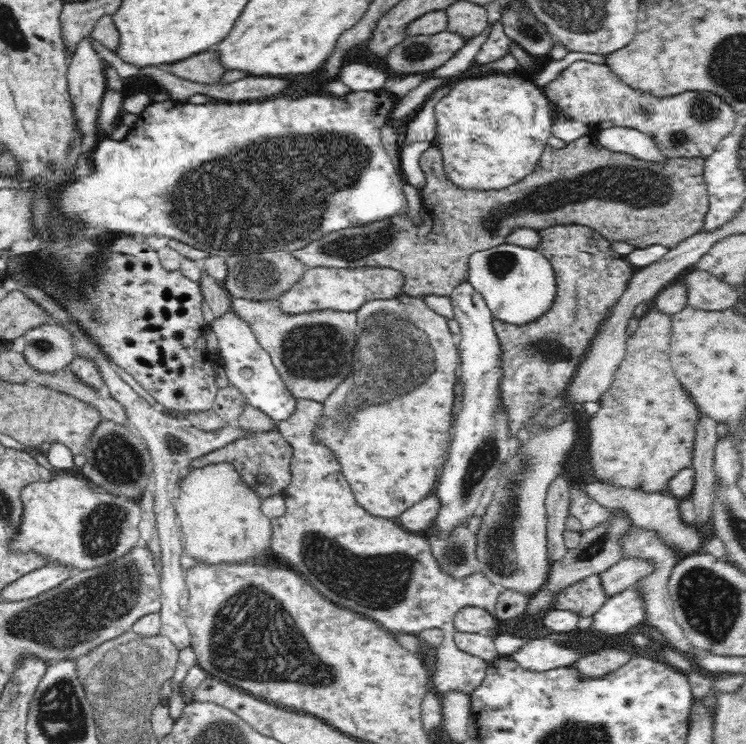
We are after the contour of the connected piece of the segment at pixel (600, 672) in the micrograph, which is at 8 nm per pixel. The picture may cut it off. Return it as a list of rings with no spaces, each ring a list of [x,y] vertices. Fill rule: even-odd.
[[[602,648],[602,650],[584,655],[570,666],[579,670],[581,676],[602,678],[606,676],[606,673],[615,672],[624,666],[633,656],[637,655],[622,648]]]

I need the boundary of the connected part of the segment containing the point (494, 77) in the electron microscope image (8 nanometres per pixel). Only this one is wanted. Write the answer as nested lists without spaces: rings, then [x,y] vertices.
[[[492,72],[492,74],[478,74],[470,76],[461,76],[455,79],[451,84],[450,94],[444,96],[442,100],[435,105],[434,117],[436,117],[436,145],[442,149],[442,160],[444,160],[444,171],[448,175],[448,179],[456,185],[460,185],[465,190],[502,190],[508,188],[511,184],[519,181],[528,173],[535,169],[535,164],[539,161],[545,146],[548,145],[548,138],[552,134],[552,121],[554,110],[550,108],[550,102],[547,96],[543,94],[543,89],[536,85],[533,81],[522,80],[518,76],[508,76],[506,73]]]

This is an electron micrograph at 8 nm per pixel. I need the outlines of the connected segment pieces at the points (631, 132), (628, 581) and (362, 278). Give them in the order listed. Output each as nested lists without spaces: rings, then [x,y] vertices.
[[[612,127],[602,129],[597,139],[608,150],[631,154],[644,161],[656,161],[659,163],[666,159],[663,152],[657,149],[654,141],[643,132],[628,127]]]
[[[624,557],[599,575],[604,593],[609,597],[635,586],[638,580],[650,576],[652,572],[654,572],[652,561],[642,557]]]
[[[307,268],[290,290],[279,296],[279,309],[283,314],[302,314],[316,310],[354,312],[368,300],[388,300],[404,294],[404,275],[390,268]]]

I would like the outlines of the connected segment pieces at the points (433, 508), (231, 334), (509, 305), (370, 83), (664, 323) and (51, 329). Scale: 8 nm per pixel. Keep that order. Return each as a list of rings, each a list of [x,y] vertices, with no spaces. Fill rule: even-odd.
[[[432,494],[410,506],[408,510],[402,512],[395,520],[406,529],[406,531],[416,532],[425,530],[438,518],[438,512],[442,508],[442,503],[438,496]]]
[[[233,310],[214,319],[210,328],[217,335],[218,355],[229,382],[241,390],[245,402],[250,406],[258,408],[276,422],[286,420],[294,412],[297,398],[287,390],[271,356],[263,350],[250,327]]]
[[[506,242],[469,257],[468,281],[483,296],[493,318],[508,325],[534,323],[556,300],[556,275],[548,259],[534,249]]]
[[[364,63],[343,66],[338,77],[354,92],[382,89],[386,80],[384,72]]]
[[[689,277],[674,281],[662,289],[652,300],[646,314],[639,319],[636,332],[627,338],[624,360],[614,373],[614,380],[600,397],[600,409],[591,415],[588,422],[590,464],[598,483],[611,484],[621,488],[639,488],[643,492],[668,493],[668,482],[684,468],[695,471],[695,483],[690,493],[695,506],[696,529],[707,534],[712,516],[714,490],[714,451],[718,442],[716,423],[712,418],[701,414],[691,402],[689,394],[675,378],[671,368],[670,345],[672,336],[671,315],[683,310],[687,304],[686,291],[690,290]]]
[[[53,322],[28,330],[24,334],[24,340],[25,349],[22,354],[32,367],[42,372],[53,373],[68,368],[72,359],[77,356],[73,334],[67,328]]]

